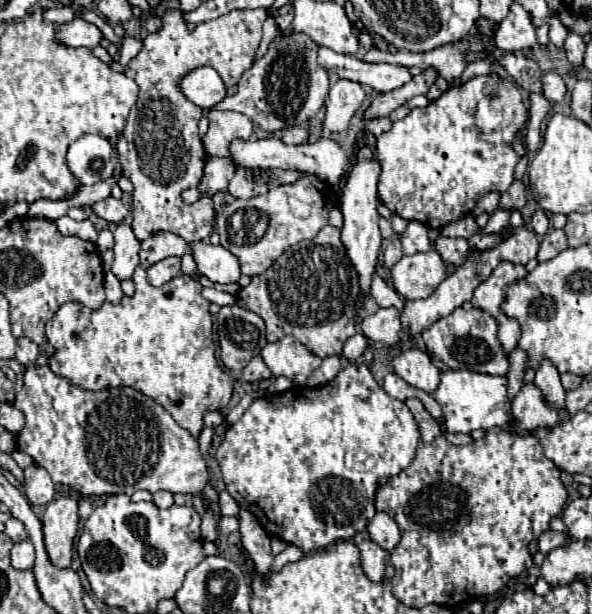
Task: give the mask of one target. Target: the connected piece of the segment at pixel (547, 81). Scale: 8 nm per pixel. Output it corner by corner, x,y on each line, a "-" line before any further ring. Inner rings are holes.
547,72
547,74
543,76
543,92
541,92
541,94
543,94
551,104
561,102
561,100
565,98
565,92
567,92
565,80
563,80
557,72

